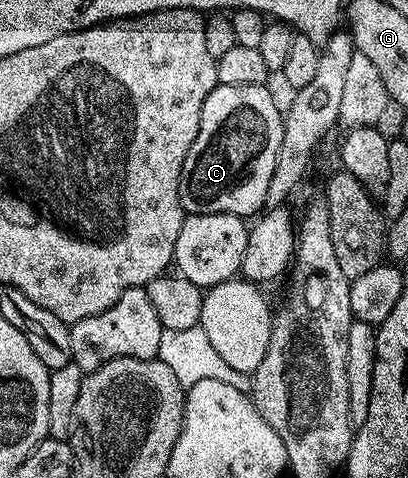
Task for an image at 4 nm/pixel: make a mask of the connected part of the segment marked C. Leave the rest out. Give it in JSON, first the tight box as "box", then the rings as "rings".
{"box":[179,84,284,219],"rings":[[[218,84],[201,107],[201,127],[181,167],[179,198],[184,214],[228,213],[251,219],[264,208],[265,191],[281,146],[284,114],[275,106],[270,88]]]}

